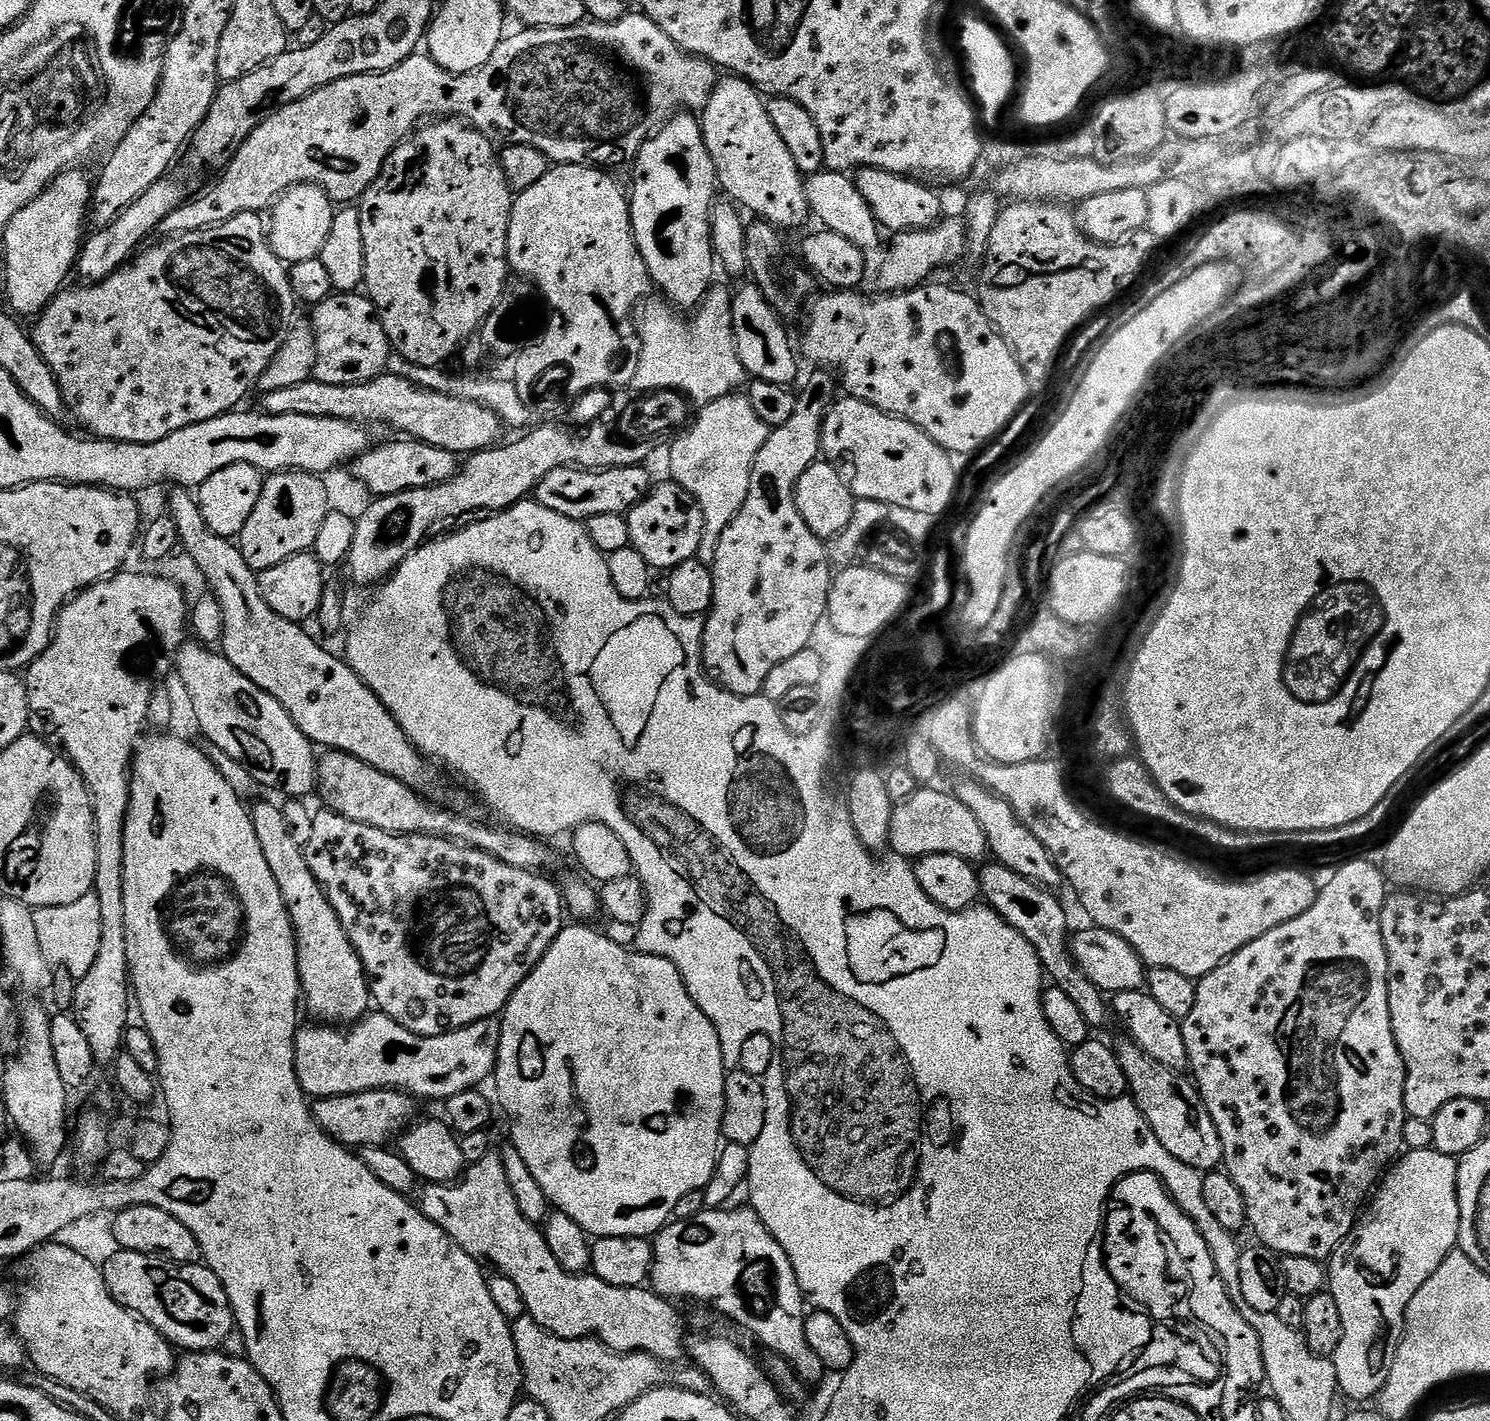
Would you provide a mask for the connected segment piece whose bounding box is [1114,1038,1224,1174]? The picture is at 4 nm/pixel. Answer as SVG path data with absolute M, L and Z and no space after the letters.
M1123 1039L1114 1044L1118 1066L1122 1066L1130 1098L1143 1114L1144 1122L1150 1126L1154 1138L1158 1138L1158 1142L1162 1142L1162 1146L1166 1146L1166 1150L1178 1158L1178 1162L1186 1162L1186 1166L1201 1174L1217 1171L1224 1162L1222 1138L1218 1138L1218 1126L1214 1126L1214 1118L1210 1118L1202 1102L1200 1089L1187 1075L1184 1077L1177 1069L1162 1066L1133 1040Z

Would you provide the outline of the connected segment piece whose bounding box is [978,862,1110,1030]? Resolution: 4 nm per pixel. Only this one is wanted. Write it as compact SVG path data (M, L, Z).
M999 862L985 863L980 868L980 894L983 903L994 909L1038 954L1040 964L1044 967L1047 979L1055 987L1060 988L1078 1005L1079 1012L1086 1018L1089 1029L1104 1028L1110 1020L1110 1004L1105 993L1082 974L1082 970L1076 964L1070 951L1070 931L1068 932L1068 912L1055 900L1053 893L1047 888L1041 888L1032 880L1022 878L1022 874L1014 874Z

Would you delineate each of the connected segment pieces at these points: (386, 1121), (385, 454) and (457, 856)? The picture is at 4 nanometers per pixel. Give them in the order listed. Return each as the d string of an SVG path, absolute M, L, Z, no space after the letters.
M375 1088L369 1092L322 1097L311 1105L312 1116L330 1138L346 1148L382 1148L391 1145L413 1123L416 1108L413 1097L391 1088Z
M411 438L401 441L374 446L353 461L354 477L373 497L389 496L414 488L430 488L448 481L459 471L460 461L455 453Z
M327 810L317 811L312 821L314 830L310 834L310 842L303 845L304 857L314 878L322 886L330 906L334 906L334 914L338 914L338 922L342 922L342 930L346 930L358 958L364 964L365 972L371 977L370 987L375 1007L391 1020L406 1026L406 1030L416 1036L446 1034L474 1022L499 1017L514 990L518 990L518 986L531 974L534 966L538 966L546 950L550 950L554 938L558 938L558 934L566 927L566 909L561 889L557 885L555 888L539 871L508 866L506 862L499 861L478 848L471 848L445 837L426 836L422 833L396 835L375 829L374 826L350 822L350 818L342 818L336 812Z

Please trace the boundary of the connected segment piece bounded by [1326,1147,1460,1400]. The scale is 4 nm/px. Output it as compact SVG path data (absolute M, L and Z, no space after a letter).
M1433 1147L1417 1152L1405 1151L1381 1179L1356 1227L1350 1230L1336 1253L1327 1261L1326 1288L1334 1302L1338 1302L1338 1314L1342 1314L1342 1342L1338 1342L1338 1350L1331 1361L1336 1368L1337 1389L1352 1400L1379 1397L1386 1386L1386 1378L1390 1378L1390 1366L1396 1357L1400 1339L1404 1337L1404 1313L1430 1274L1434 1274L1434 1270L1438 1270L1438 1266L1442 1266L1442 1262L1457 1247L1460 1211L1456 1166L1457 1161L1453 1157L1437 1152Z

